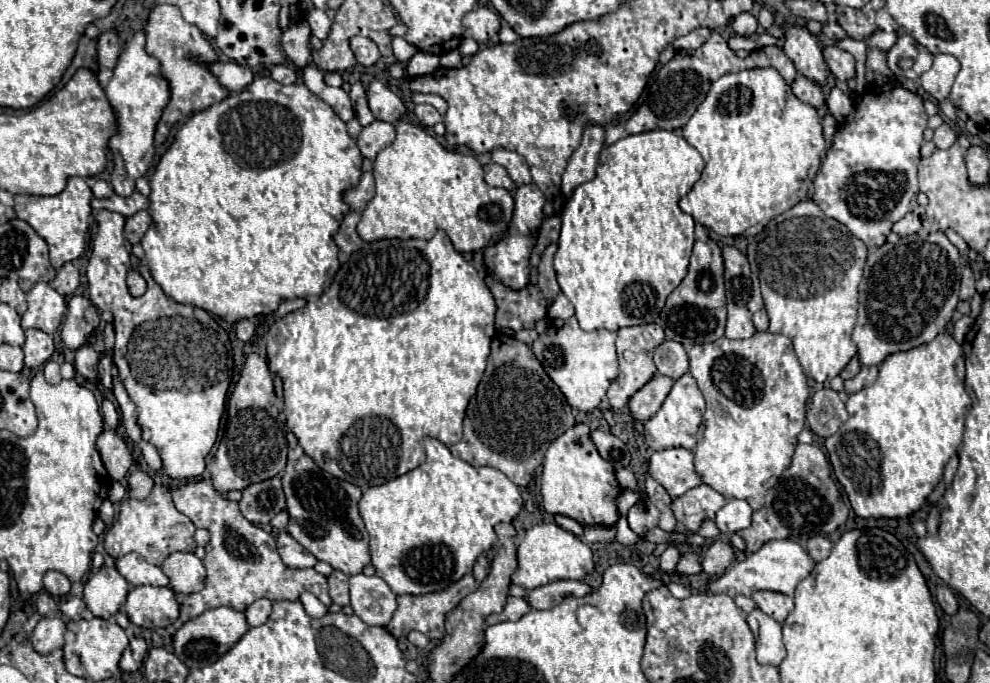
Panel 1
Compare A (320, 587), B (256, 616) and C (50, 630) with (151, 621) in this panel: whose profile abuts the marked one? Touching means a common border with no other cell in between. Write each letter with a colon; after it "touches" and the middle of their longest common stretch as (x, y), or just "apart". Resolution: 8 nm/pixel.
A: touches (178, 615)
B: apart
C: apart

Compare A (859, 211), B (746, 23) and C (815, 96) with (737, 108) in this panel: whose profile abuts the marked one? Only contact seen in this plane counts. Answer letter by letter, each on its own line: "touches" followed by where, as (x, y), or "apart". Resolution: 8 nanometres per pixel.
A: touches (814, 176)
B: apart
C: touches (799, 98)

